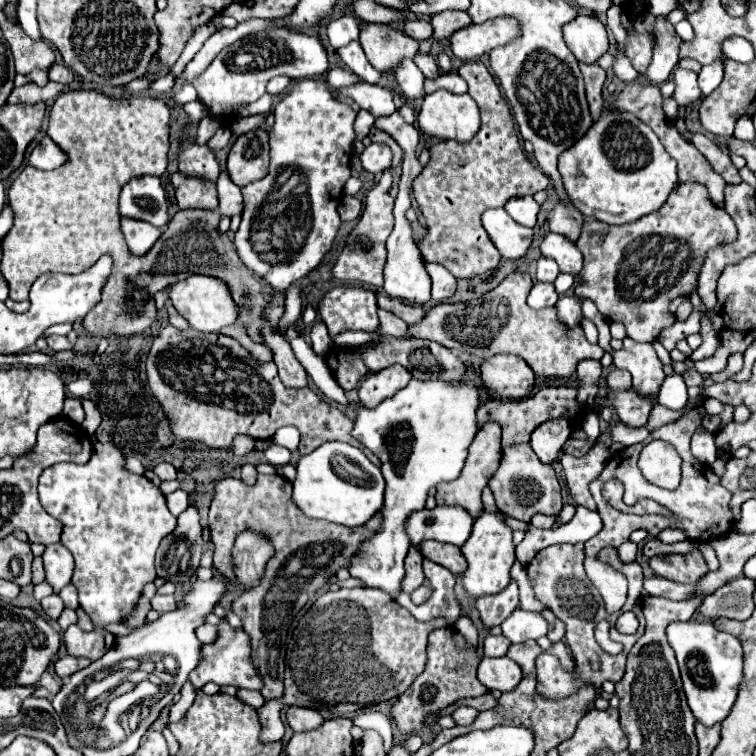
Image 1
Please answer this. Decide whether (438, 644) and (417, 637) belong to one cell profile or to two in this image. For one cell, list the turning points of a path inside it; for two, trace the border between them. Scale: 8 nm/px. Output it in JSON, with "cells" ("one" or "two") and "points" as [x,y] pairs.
{"cells":"two","points":[[396,699],[404,694],[404,692],[407,692],[408,688],[414,683],[414,680],[424,672],[427,664],[429,635],[434,630],[448,628]]}

